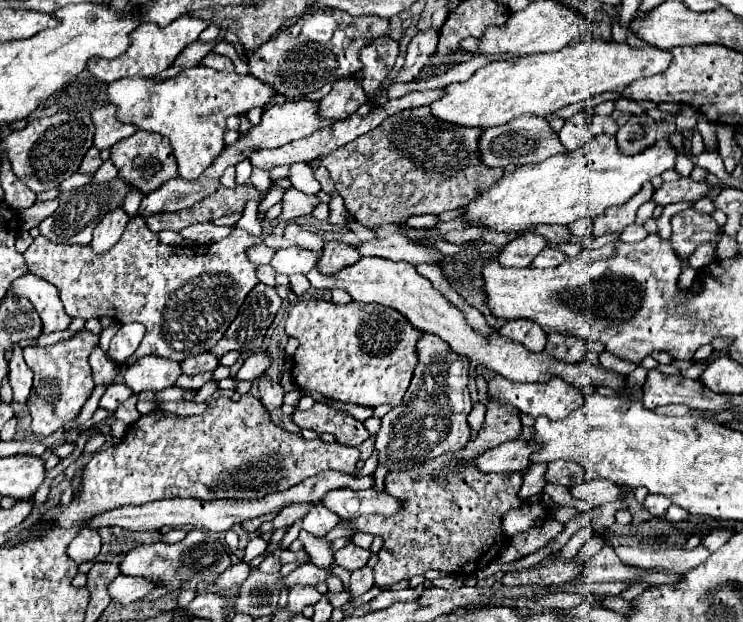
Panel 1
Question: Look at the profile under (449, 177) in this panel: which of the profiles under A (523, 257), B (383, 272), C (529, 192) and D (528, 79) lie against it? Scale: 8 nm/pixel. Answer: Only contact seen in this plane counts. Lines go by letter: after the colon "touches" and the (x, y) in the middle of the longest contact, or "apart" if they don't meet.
A: apart
B: apart
C: touches (485, 190)
D: touches (448, 123)

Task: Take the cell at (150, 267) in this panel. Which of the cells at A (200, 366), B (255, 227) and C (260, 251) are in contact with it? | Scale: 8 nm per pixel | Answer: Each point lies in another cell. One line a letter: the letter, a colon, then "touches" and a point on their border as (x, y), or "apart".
A: touches (195, 355)
B: touches (248, 233)
C: touches (247, 255)

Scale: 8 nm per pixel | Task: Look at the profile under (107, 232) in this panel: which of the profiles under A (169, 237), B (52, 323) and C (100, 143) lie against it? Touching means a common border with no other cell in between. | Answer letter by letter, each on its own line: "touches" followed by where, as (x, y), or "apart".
A: apart
B: apart
C: apart

